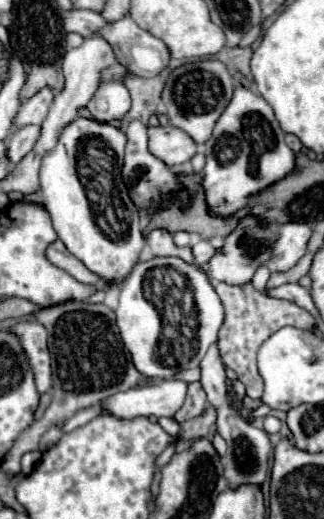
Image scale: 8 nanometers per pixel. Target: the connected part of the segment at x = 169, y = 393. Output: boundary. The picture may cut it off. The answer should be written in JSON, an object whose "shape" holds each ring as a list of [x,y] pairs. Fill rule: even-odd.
{"shape":[[[165,379],[151,387],[123,391],[123,395],[113,395],[105,401],[109,413],[115,417],[173,417],[175,411],[185,403],[187,383],[177,379]]]}

